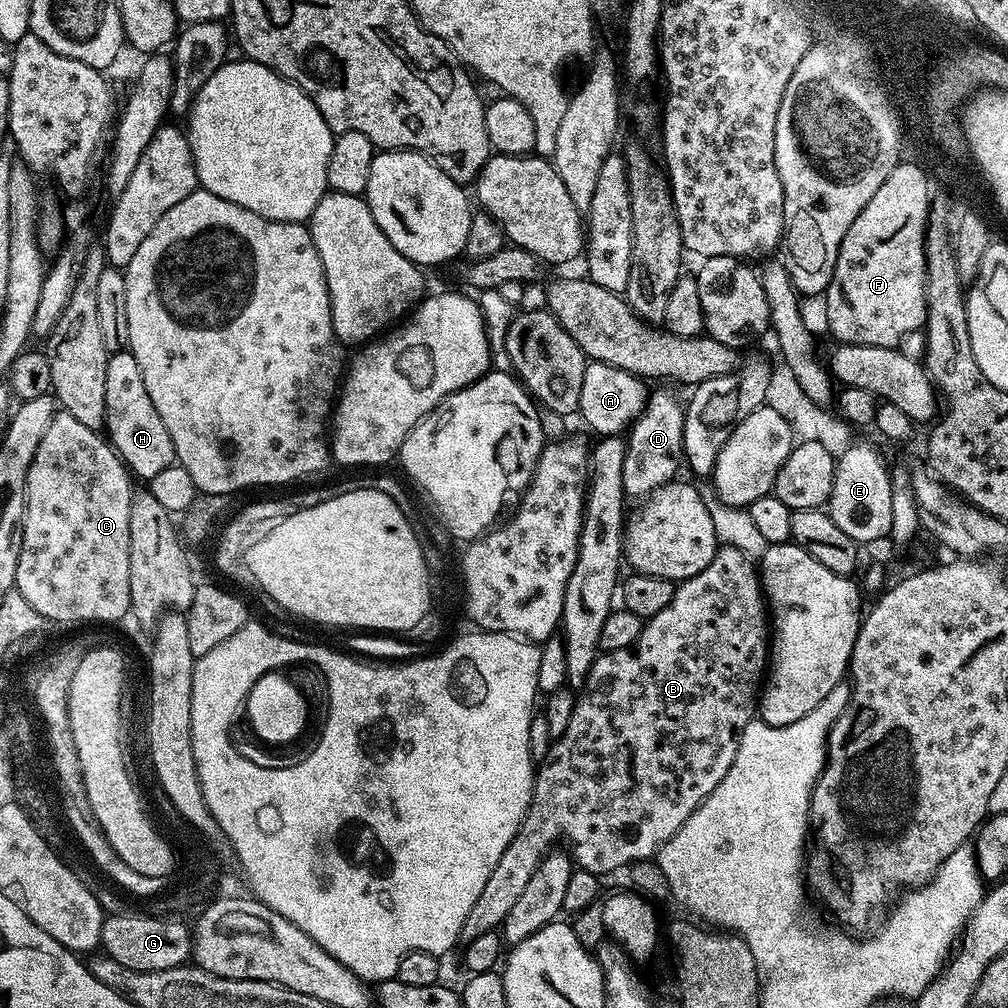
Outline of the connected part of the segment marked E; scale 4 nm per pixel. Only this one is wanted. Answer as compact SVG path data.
M852 442L841 457L836 458L834 486L826 505L834 523L857 545L865 546L871 540L880 540L891 530L891 478L890 468L884 465L880 452L872 444Z

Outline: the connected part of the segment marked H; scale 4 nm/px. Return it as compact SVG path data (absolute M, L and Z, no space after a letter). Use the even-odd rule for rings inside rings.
M127 350L114 352L106 362L106 414L103 431L106 439L116 450L117 456L124 461L125 468L133 477L141 476L144 482L151 482L154 474L162 474L162 470L173 467L177 463L174 442L170 442L170 433L162 423L158 410L154 410L154 402L150 402L150 393L146 390L146 382L142 382L142 370L134 354Z

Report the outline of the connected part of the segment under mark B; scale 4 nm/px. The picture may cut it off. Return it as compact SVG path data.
M720 546L717 547L714 558L698 574L689 580L682 580L676 584L674 598L670 598L670 606L666 610L658 610L645 623L640 636L631 648L601 651L596 657L594 666L590 666L590 674L584 680L583 688L579 689L575 697L573 714L567 723L566 732L561 737L553 739L546 758L539 761L534 772L532 782L532 801L526 810L524 820L520 823L518 834L506 846L502 858L498 858L498 866L494 866L494 874L486 878L486 886L482 886L482 894L466 914L466 922L462 922L460 940L467 942L478 938L478 934L497 931L503 925L506 914L518 902L522 890L526 890L526 882L530 882L530 874L538 870L538 862L542 862L549 852L557 847L559 840L568 840L567 847L577 869L592 872L596 877L603 877L603 872L616 872L627 869L633 862L648 862L655 857L661 846L670 839L675 832L694 814L694 810L710 793L726 778L730 766L736 757L738 742L742 730L751 722L758 712L758 697L762 691L762 681L766 676L766 665L770 660L770 612L766 607L766 597L760 587L760 574L754 560L742 550Z

